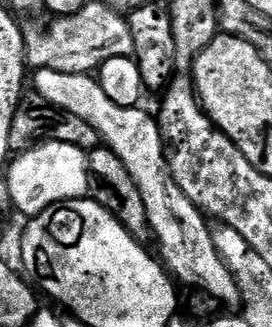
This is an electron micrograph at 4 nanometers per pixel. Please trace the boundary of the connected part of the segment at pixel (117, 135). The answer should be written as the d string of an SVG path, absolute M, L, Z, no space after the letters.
M41 68L35 76L35 95L46 98L46 102L56 108L66 110L70 114L78 114L78 118L90 122L90 126L94 126L94 130L100 135L101 141L112 148L118 158L122 158L122 166L130 170L130 178L134 178L134 186L138 186L142 202L146 202L149 229L154 236L156 232L160 250L164 254L163 263L171 275L181 285L189 284L192 290L203 290L221 305L229 304L232 307L229 309L239 309L242 304L240 290L234 282L234 274L230 274L230 270L224 265L224 259L214 246L209 221L204 213L194 206L194 202L190 202L190 198L182 194L178 182L174 182L170 174L157 117L153 113L151 116L144 106L118 106L118 102L111 100L106 90L102 90L95 75L83 72L62 74L58 70Z

